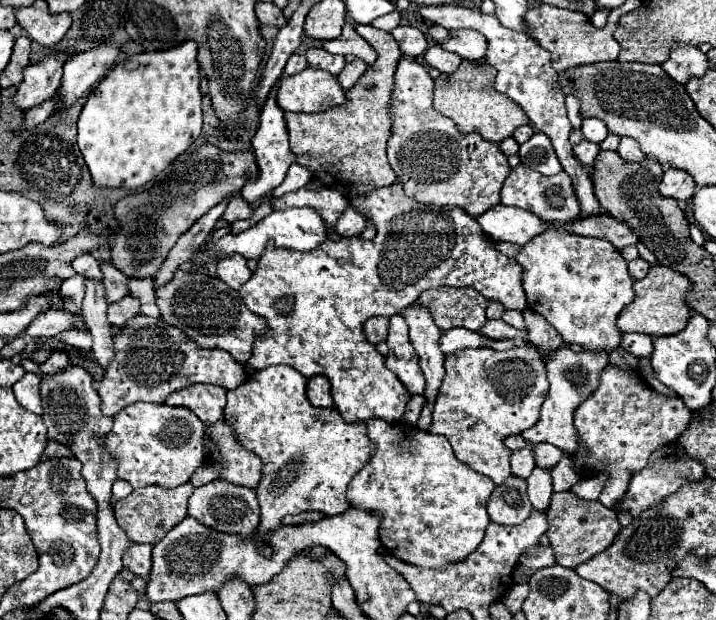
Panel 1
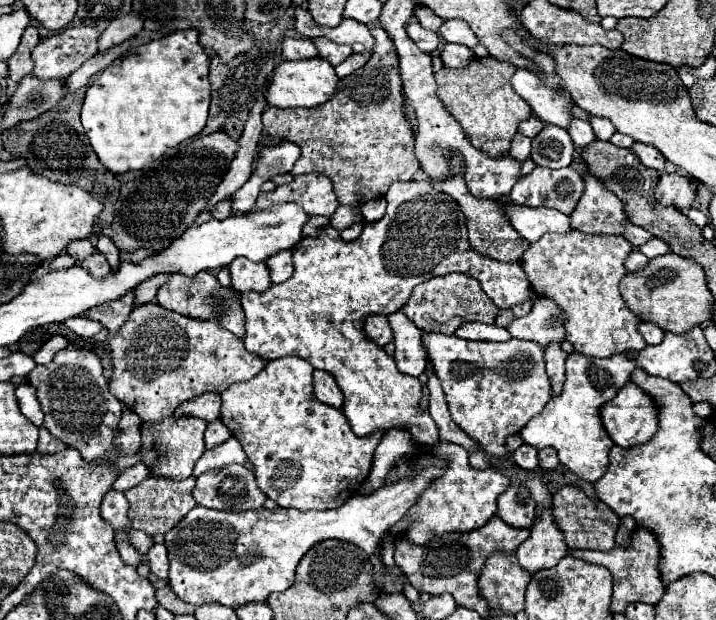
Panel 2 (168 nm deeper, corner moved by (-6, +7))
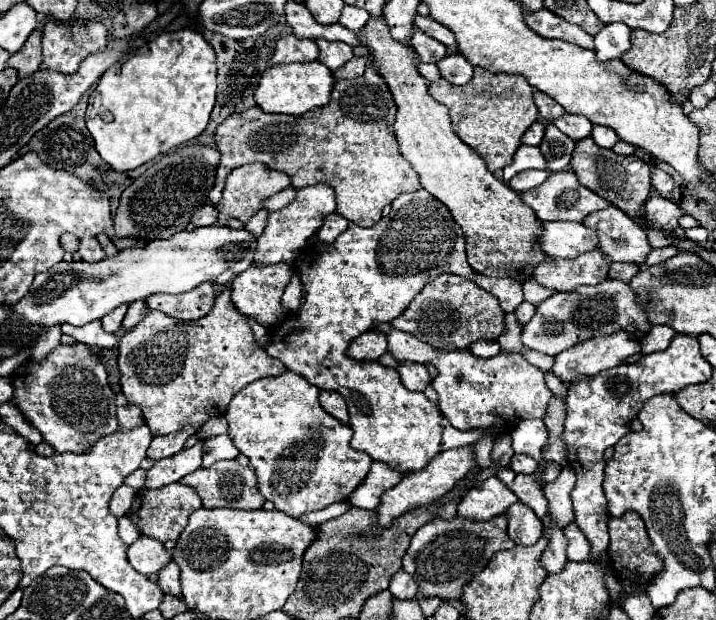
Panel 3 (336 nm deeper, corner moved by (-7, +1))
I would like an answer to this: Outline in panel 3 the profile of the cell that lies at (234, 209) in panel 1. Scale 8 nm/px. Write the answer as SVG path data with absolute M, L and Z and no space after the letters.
M202 206L194 214L190 224L194 224L194 226L212 226L212 224L216 224L216 218L218 218L218 212L216 212L214 206Z

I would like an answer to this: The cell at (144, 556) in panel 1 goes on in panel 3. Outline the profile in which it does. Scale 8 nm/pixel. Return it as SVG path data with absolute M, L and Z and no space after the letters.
M170 562L168 566L162 568L162 572L158 572L158 584L164 590L164 594L172 594L172 596L180 596L180 568L176 562Z

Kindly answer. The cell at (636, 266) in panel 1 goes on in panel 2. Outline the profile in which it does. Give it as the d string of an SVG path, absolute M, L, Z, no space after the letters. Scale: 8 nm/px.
M633 248L633 252L625 258L625 268L627 268L627 272L639 272L639 270L643 270L647 264L649 264L649 258L647 258L643 252L639 252L637 248Z

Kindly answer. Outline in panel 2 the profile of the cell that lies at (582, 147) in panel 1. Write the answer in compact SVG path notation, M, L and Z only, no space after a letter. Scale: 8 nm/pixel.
M575 118L567 132L569 132L571 140L575 142L575 146L579 146L579 148L585 148L585 146L589 146L595 140L593 128L591 128L591 124L587 120L577 120Z

